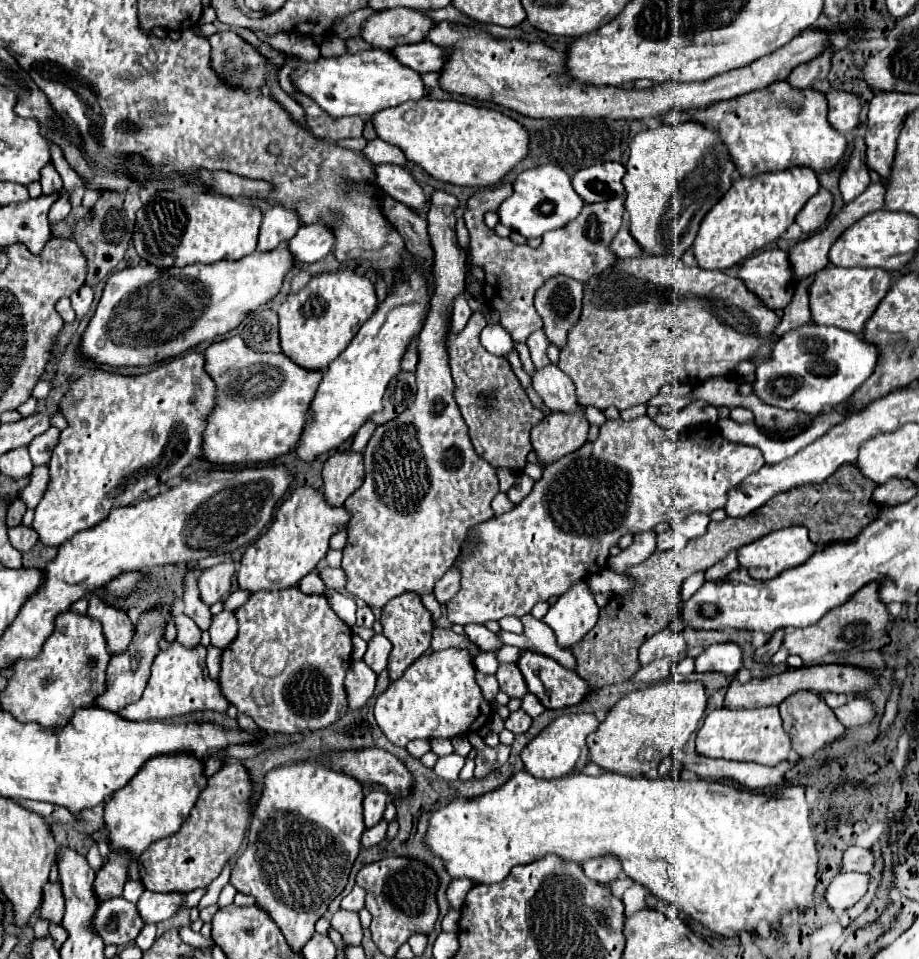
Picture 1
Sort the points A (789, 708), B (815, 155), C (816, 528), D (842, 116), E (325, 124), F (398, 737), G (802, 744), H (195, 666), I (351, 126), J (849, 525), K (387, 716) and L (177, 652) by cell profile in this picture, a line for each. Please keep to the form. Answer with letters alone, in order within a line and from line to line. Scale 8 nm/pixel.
A G
B
C J
D
E I
F K
H L

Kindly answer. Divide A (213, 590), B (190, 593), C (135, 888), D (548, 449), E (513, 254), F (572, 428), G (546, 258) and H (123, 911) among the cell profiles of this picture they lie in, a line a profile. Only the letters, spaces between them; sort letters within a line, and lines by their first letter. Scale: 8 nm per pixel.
A
B
C
D F
E G
H

